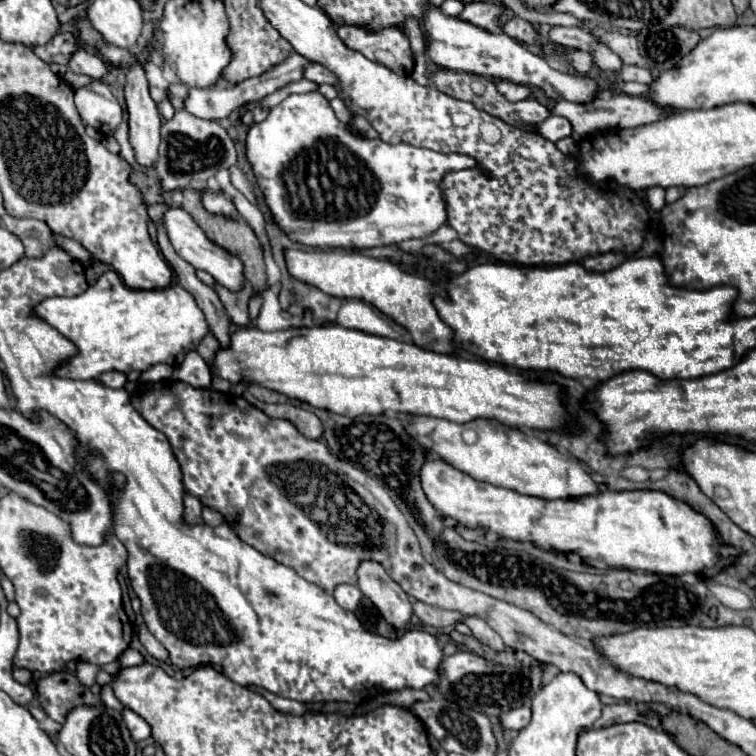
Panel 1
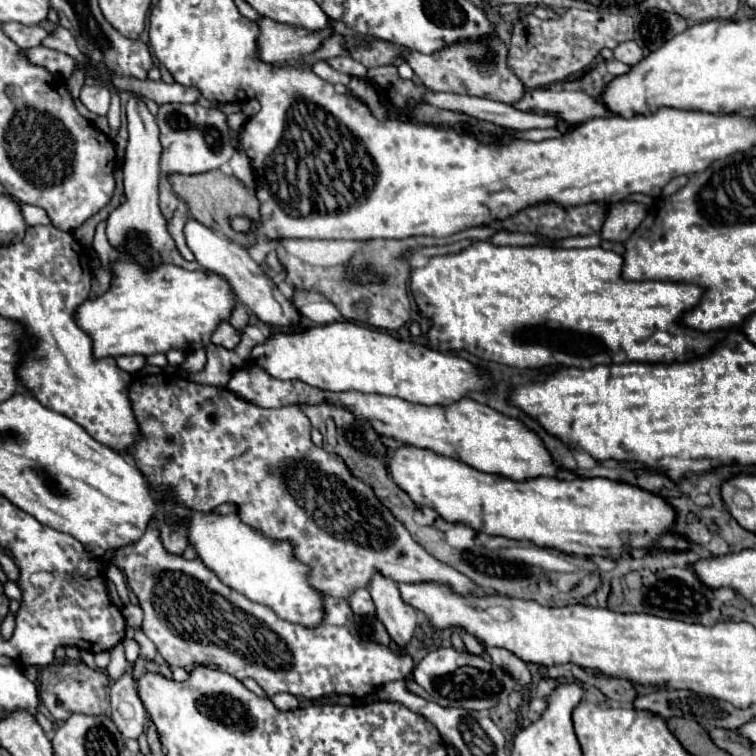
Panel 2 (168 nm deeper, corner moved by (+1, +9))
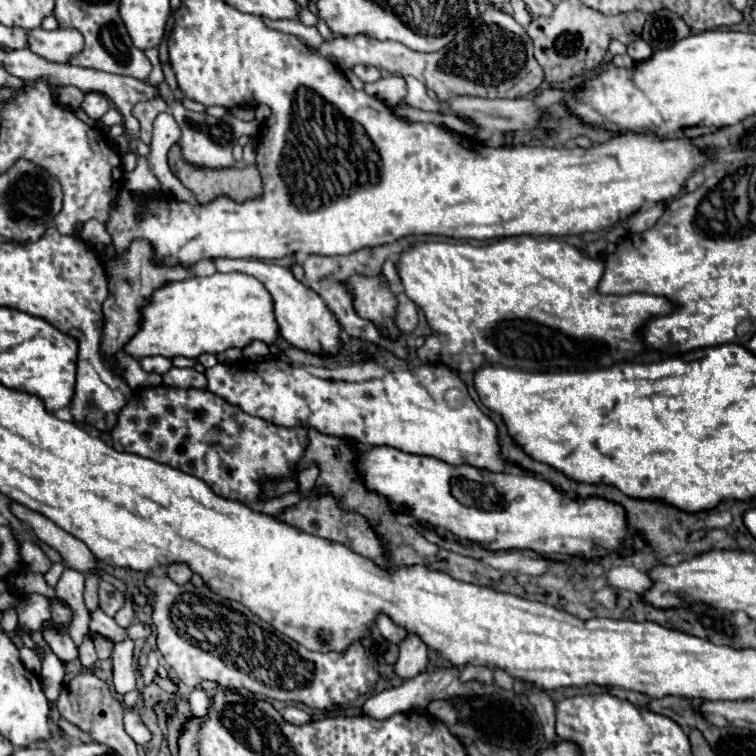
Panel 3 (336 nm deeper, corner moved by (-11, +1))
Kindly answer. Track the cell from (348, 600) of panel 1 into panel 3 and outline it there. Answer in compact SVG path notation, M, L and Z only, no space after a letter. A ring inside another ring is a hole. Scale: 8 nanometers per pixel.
M380 615L378 619L376 619L376 627L378 627L378 631L390 641L390 643L400 643L400 641L404 641L406 639L406 631L402 629L402 627L398 627L398 625L394 625L386 615Z

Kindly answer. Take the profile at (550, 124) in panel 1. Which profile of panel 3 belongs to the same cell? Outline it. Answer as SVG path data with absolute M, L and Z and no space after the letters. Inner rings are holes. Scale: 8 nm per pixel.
M408 77L408 95L400 101L400 105L410 105L414 109L422 109L422 111L438 111L438 109L444 109L446 113L450 113L448 105L446 103L438 103L438 101L432 101L426 93L426 87L414 79L414 77Z

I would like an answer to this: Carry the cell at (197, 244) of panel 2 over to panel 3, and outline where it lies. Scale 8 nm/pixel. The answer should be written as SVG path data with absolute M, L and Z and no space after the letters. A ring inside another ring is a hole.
M216 259L214 265L218 271L248 273L248 275L256 277L268 289L268 293L274 299L274 315L276 315L276 321L280 327L280 335L290 345L294 345L302 351L314 353L314 355L336 355L342 349L342 341L340 341L342 325L332 315L332 311L322 301L322 297L316 291L312 291L310 287L306 287L304 283L296 281L294 275L290 273L290 269L270 265L270 263L264 263L258 259Z

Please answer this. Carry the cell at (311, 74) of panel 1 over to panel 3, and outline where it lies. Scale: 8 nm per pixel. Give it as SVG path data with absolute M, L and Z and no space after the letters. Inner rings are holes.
M356 65L354 67L354 73L364 81L364 83L374 83L374 81L378 81L380 77L382 77L382 73L380 73L380 69L378 67L372 67L372 65Z

